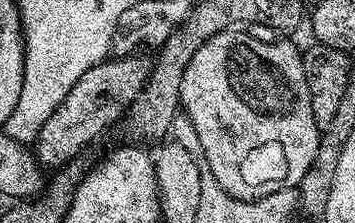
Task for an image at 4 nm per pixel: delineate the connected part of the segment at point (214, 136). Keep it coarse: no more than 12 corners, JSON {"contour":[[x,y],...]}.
{"contour":[[232,29],[181,77],[217,185],[298,188],[321,123],[300,48]]}

